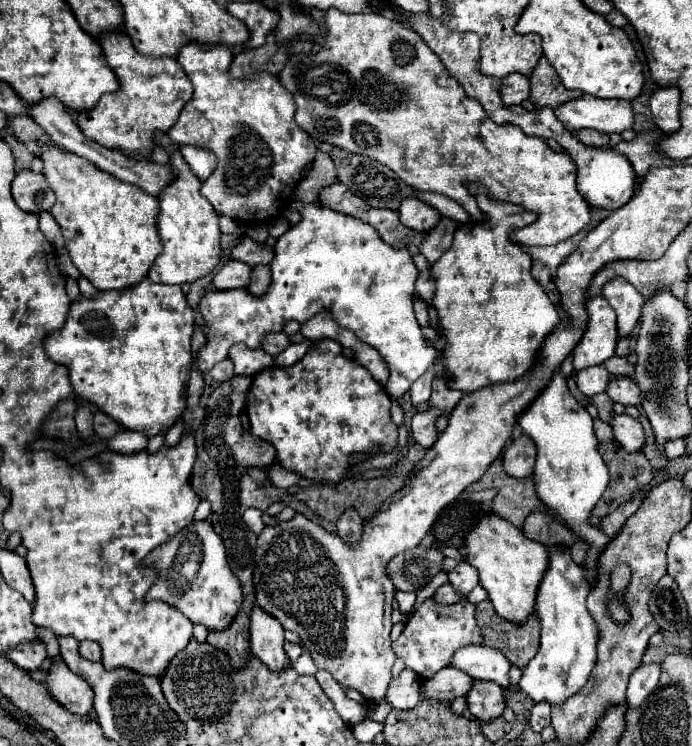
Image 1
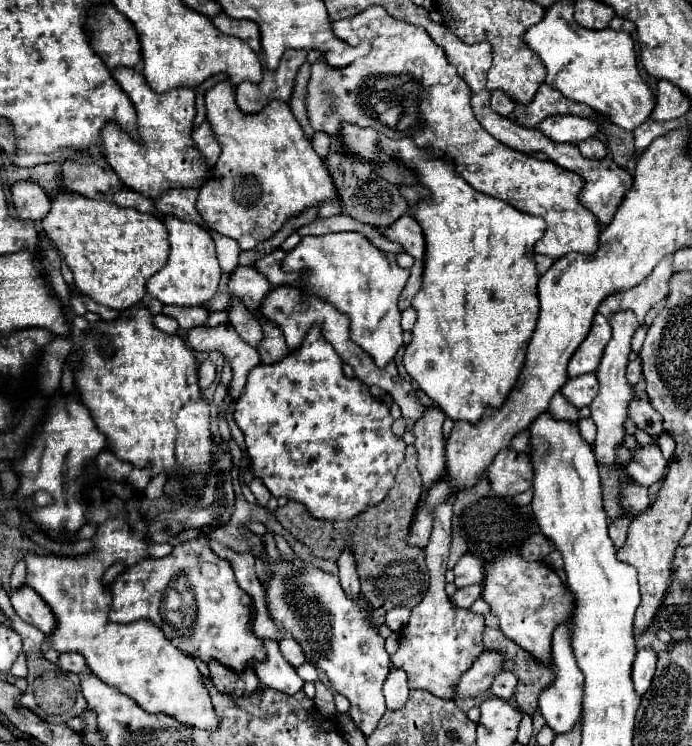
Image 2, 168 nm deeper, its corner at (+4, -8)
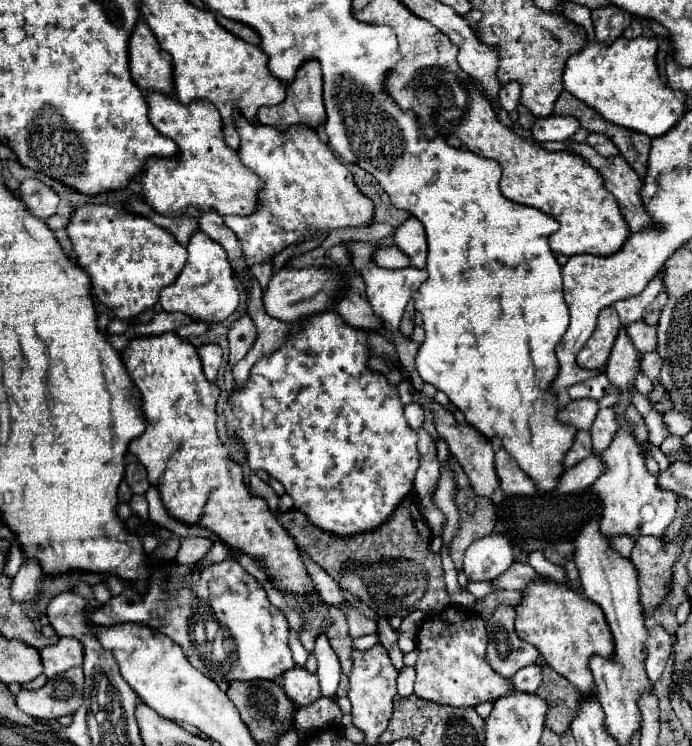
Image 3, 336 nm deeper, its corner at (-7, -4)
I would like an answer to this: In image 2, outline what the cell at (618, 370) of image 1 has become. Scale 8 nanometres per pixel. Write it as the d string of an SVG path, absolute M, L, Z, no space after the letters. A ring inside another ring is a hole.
M640 360L630 362L628 368L626 368L626 378L628 378L628 382L630 382L630 384L636 384L636 382L640 380L640 376L642 376L642 364L640 364Z

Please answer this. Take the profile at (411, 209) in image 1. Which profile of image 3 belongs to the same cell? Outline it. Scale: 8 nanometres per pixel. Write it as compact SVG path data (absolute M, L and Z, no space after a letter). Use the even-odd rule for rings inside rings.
M409 218L405 224L401 224L393 234L395 246L403 250L411 258L411 266L425 268L427 262L427 238L425 228L417 218Z

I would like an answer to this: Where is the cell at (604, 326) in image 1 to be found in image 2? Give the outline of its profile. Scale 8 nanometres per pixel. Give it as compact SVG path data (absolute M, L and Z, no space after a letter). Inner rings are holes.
M602 314L594 316L592 330L586 336L586 340L580 344L580 348L574 352L570 364L568 364L568 376L576 378L588 372L596 372L596 366L600 364L600 358L604 354L604 348L610 340L610 324Z

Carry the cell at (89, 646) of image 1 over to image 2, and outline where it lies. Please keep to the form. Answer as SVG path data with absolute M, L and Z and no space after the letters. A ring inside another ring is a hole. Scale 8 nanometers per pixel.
M64 652L64 654L60 654L58 666L60 666L62 670L74 672L74 674L84 674L84 672L88 672L88 664L86 664L84 656L78 654L78 652Z

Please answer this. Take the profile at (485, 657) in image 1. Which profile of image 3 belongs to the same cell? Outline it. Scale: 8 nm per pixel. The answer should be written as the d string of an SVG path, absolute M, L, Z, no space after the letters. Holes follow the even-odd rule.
M541 664L525 666L525 668L519 670L511 680L513 680L515 690L535 692L535 690L539 688L539 684L541 684Z

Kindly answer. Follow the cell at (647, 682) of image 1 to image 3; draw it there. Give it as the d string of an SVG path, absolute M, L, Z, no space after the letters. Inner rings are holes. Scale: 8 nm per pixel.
M653 626L649 630L645 648L647 648L645 672L647 672L647 676L649 676L651 682L657 682L661 678L665 666L667 666L669 656L671 656L673 640L671 640L671 636L669 636L667 630L663 630L661 626Z

